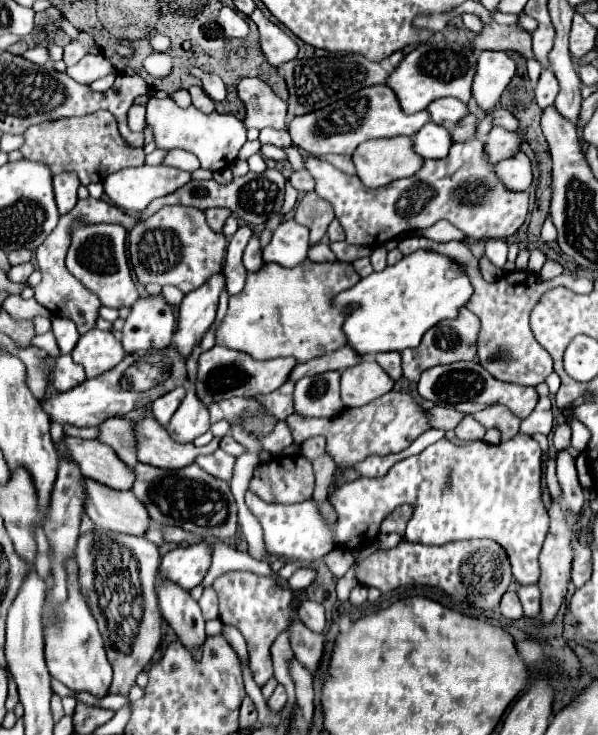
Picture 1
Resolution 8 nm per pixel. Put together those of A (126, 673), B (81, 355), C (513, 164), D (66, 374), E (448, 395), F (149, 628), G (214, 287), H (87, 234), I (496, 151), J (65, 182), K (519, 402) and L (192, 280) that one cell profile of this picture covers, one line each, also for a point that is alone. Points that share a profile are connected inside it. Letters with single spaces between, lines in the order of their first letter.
A F
B
C
D
E K
G
H
I
J
L

